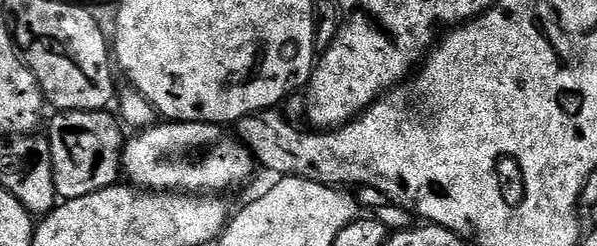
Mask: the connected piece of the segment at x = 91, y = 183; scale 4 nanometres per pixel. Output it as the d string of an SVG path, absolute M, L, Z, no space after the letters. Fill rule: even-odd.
M72 110L55 113L50 124L50 167L54 170L54 183L59 199L69 200L72 198L83 198L89 194L95 194L98 190L106 190L109 186L119 181L118 176L123 173L122 151L124 137L118 131L119 123L115 115L98 114L102 112Z

